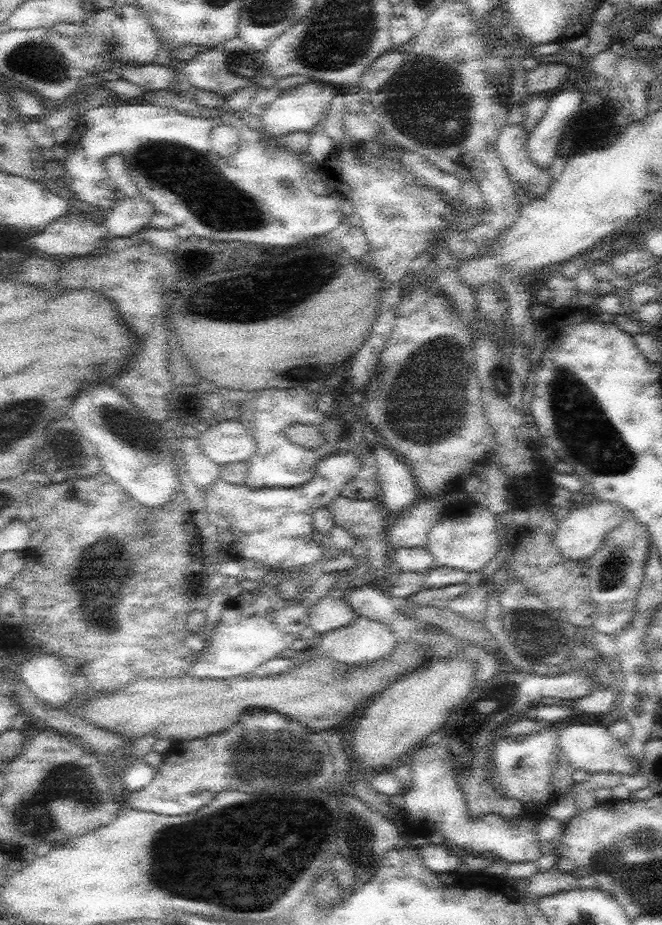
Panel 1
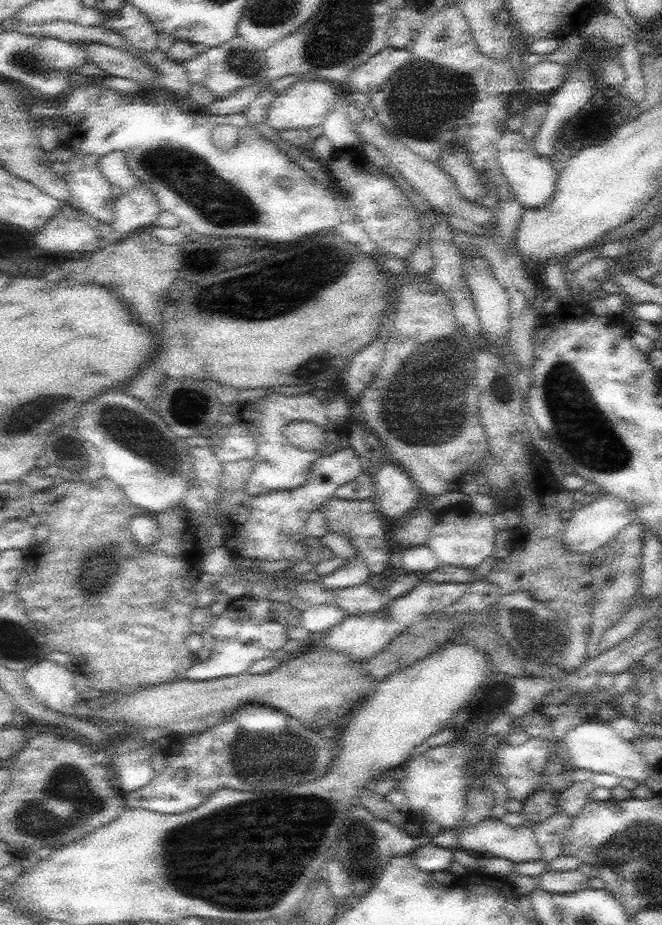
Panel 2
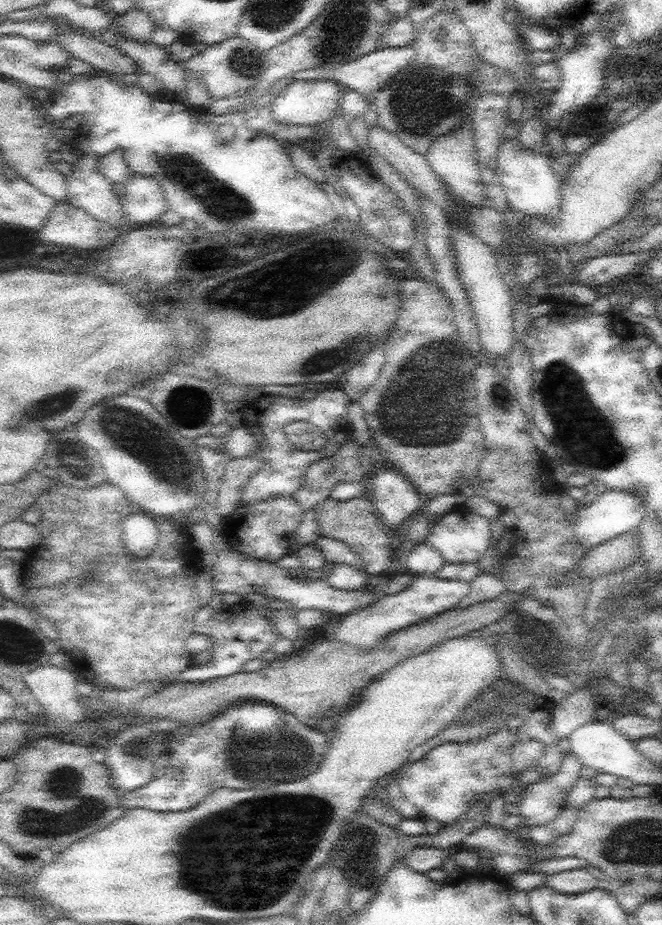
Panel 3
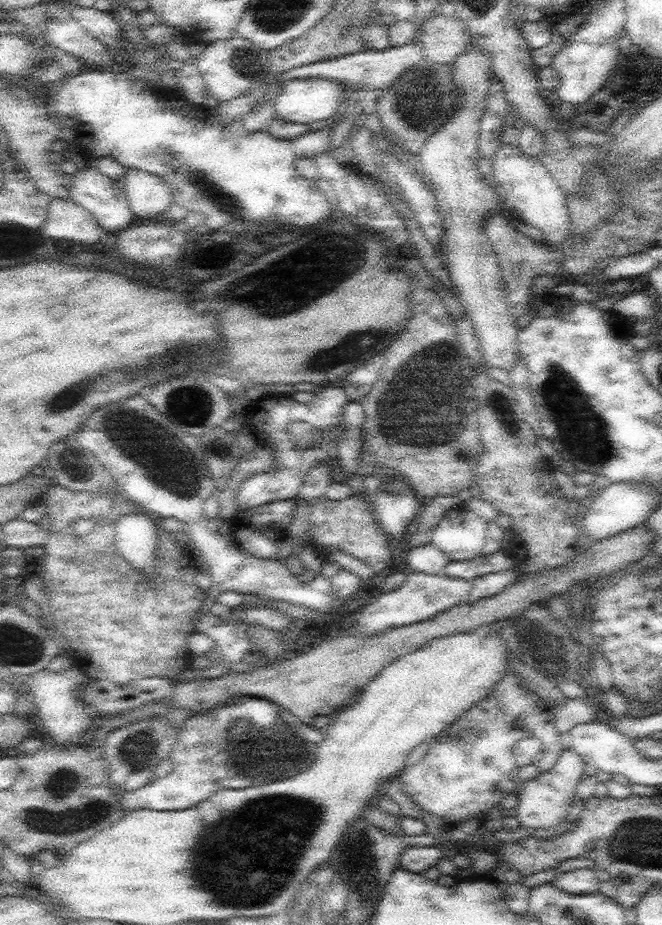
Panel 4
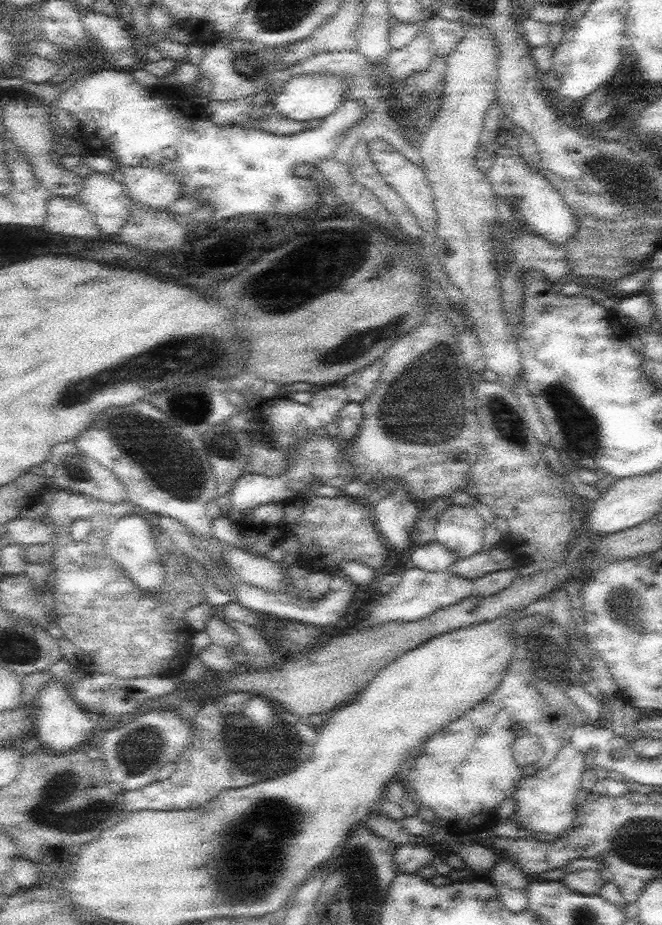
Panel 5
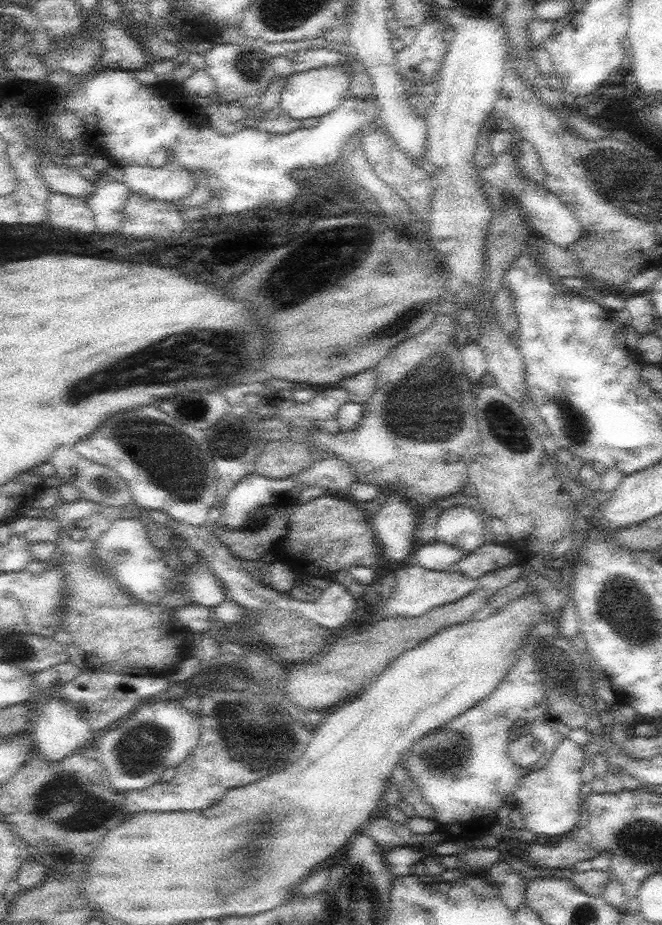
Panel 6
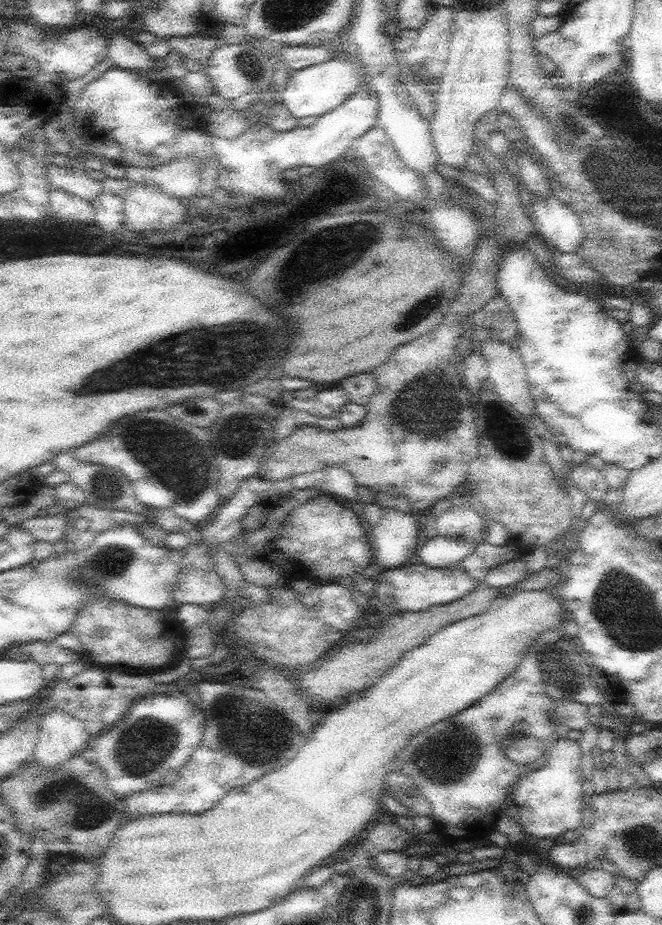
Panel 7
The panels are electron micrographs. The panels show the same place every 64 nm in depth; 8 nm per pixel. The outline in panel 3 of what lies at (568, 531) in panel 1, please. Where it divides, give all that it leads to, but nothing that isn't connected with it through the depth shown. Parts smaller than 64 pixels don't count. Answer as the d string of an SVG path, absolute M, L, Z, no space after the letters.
M601 490L597 498L587 508L577 508L575 522L571 522L573 528L573 540L581 544L587 552L591 548L597 548L599 544L609 542L611 538L619 538L631 528L639 528L645 518L645 504L637 494L631 492L617 492L617 490Z

